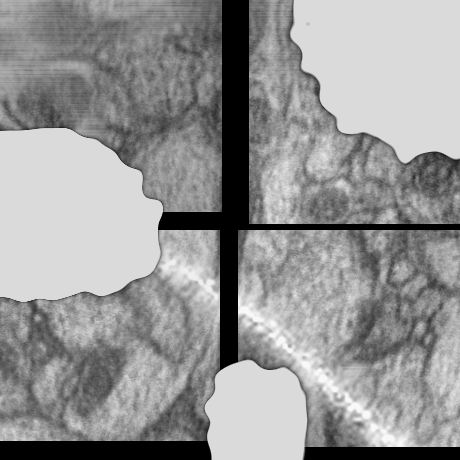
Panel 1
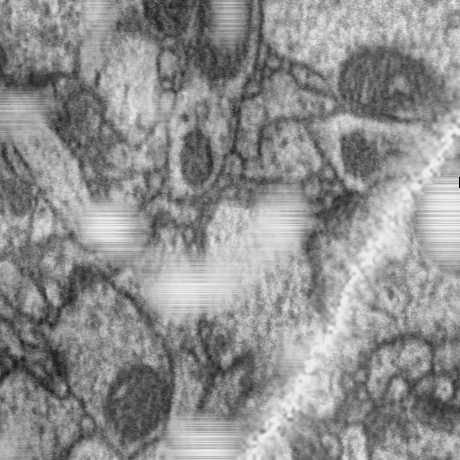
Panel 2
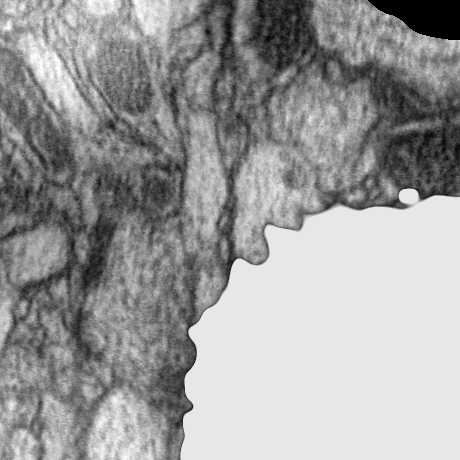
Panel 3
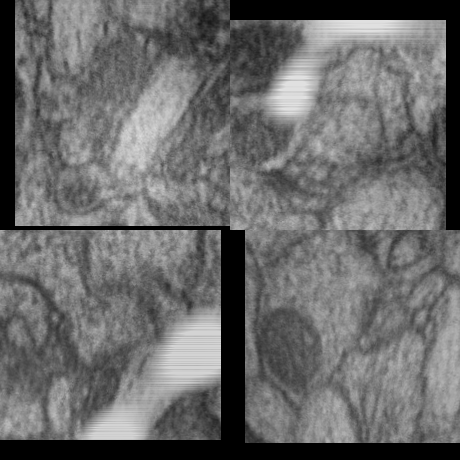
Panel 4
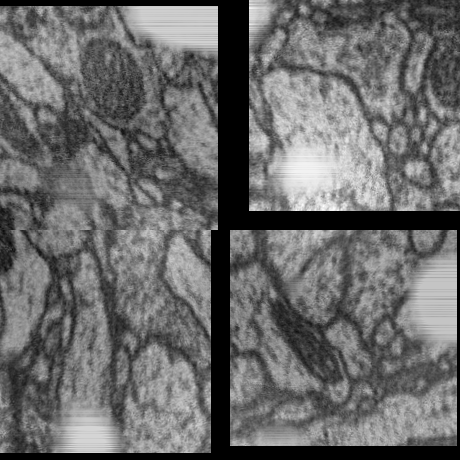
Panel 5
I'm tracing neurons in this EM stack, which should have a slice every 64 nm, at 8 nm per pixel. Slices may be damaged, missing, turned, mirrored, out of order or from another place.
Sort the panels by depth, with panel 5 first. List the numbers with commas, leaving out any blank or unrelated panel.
5, 3, 1, 4, 2

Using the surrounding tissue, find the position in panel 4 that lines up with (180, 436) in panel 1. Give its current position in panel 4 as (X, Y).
(187, 431)

